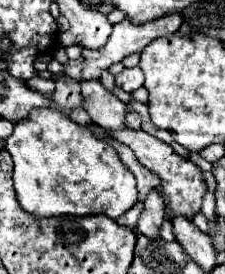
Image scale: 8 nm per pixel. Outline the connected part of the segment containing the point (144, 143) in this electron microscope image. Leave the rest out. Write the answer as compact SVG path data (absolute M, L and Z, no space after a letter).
M123 130L123 132L109 132L109 134L113 138L117 138L119 142L127 144L135 152L137 160L143 166L147 166L161 180L159 192L169 202L169 210L167 210L167 218L169 220L173 220L177 216L185 216L185 218L193 220L193 216L197 212L201 212L201 200L203 200L203 196L207 192L207 184L205 184L201 168L195 162L179 156L167 142L147 134L143 130Z

